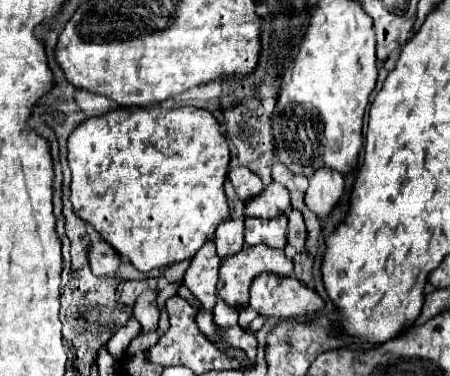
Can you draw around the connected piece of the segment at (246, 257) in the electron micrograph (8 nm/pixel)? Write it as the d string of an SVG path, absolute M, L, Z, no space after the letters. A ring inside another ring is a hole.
M262 243L254 245L254 247L244 245L240 253L224 257L220 261L220 281L224 285L218 291L218 297L224 299L224 303L230 305L230 307L236 307L236 309L246 307L248 305L248 289L250 289L252 281L256 279L256 275L262 275L262 273L276 273L276 275L292 277L294 267L292 267L292 261L280 249L270 249L268 245L262 245Z

